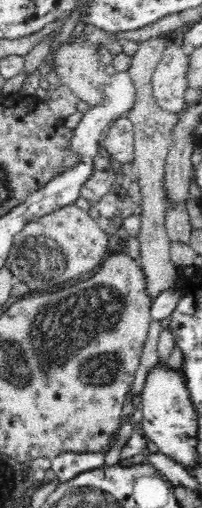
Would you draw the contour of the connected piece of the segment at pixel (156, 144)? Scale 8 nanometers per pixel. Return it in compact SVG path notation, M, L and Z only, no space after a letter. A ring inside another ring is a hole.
M167 36L157 38L139 44L139 49L135 52L128 74L132 77L135 89L136 100L133 107L128 111L127 117L131 120L134 127L134 158L133 162L137 165L137 182L142 195L142 213L140 214L141 229L138 241L140 243L141 258L137 263L142 270L147 292L152 305L157 296L166 289L173 288L178 275L177 268L170 259L171 241L165 227L165 207L166 189L164 188L164 175L166 170L166 157L169 147L173 143L171 138L171 127L177 121L177 114L166 113L158 109L152 92L151 78L153 77L159 59L163 57L166 49Z

